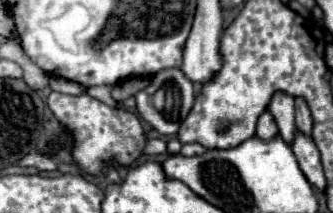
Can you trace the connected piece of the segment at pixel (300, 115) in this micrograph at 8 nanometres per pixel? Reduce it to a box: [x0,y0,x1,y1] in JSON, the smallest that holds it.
[295,98,311,134]

